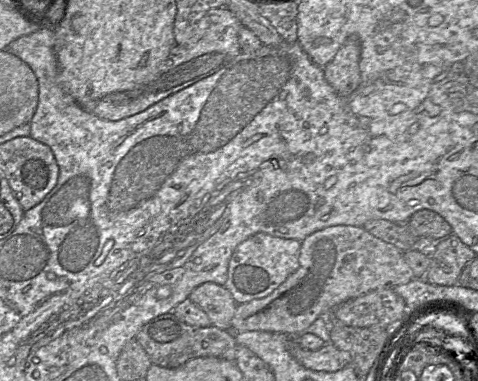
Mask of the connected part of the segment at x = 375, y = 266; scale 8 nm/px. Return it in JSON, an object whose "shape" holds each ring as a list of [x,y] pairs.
{"shape":[[[334,225],[308,235],[301,241],[299,267],[266,297],[237,304],[231,327],[234,333],[269,331],[300,336],[317,318],[327,316],[334,308],[377,289],[394,288],[414,279],[404,259],[404,252],[396,246],[373,236],[362,226]]]}

